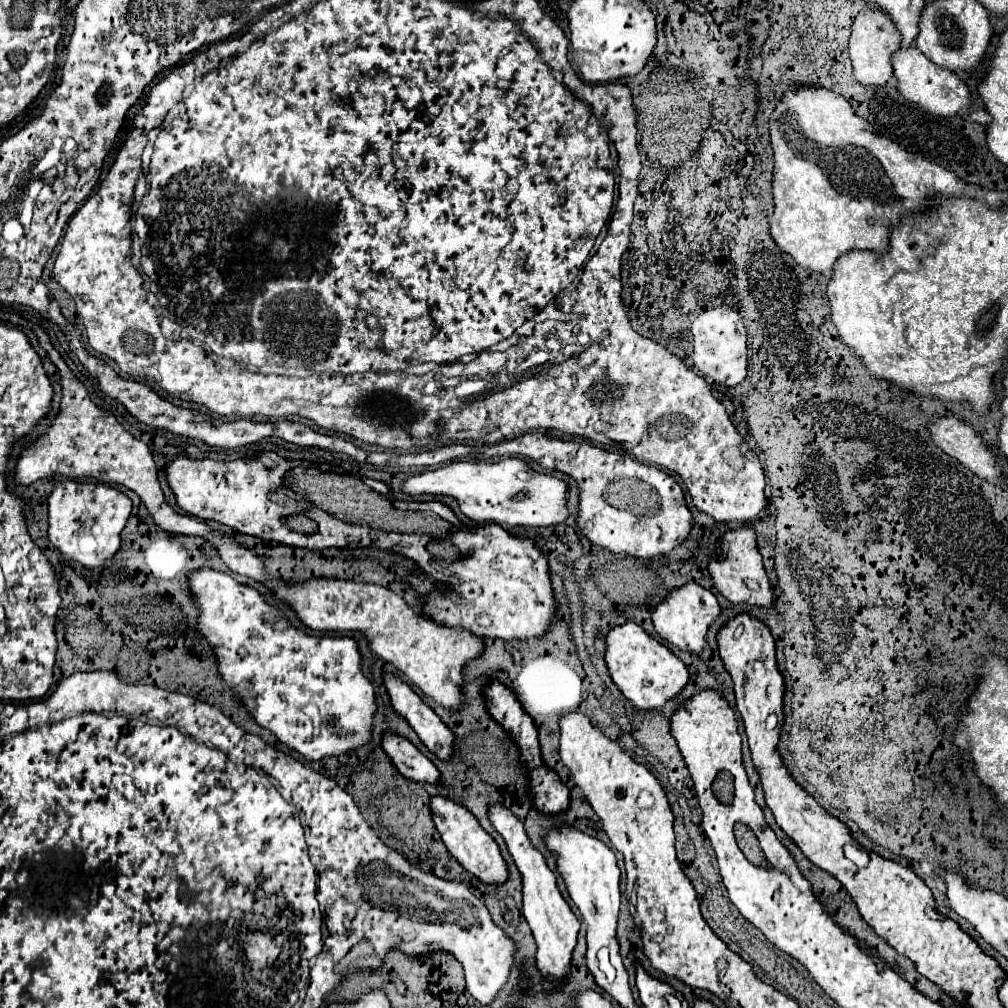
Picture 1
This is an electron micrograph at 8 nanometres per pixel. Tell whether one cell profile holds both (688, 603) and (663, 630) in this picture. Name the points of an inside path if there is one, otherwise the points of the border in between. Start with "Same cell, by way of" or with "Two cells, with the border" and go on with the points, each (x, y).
Same cell, by way of (681, 620)

